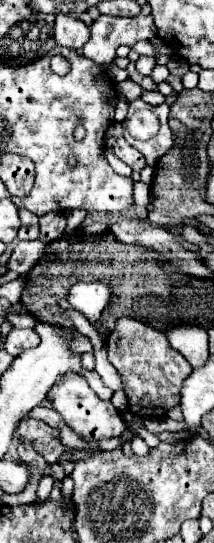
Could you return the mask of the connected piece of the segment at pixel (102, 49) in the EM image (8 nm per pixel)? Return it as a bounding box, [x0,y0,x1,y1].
[82,16,156,68]

